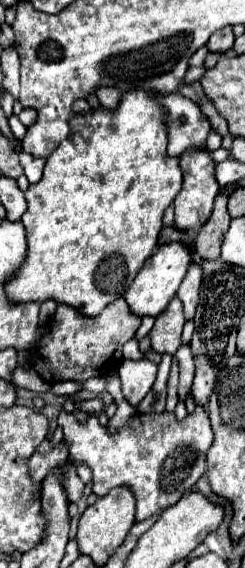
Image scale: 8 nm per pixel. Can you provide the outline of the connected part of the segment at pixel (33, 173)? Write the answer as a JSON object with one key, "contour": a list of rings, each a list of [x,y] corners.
{"contour":[[[20,153],[20,165],[24,167],[24,175],[28,177],[30,183],[38,183],[42,179],[42,169],[44,169],[44,159],[38,159],[30,153]]]}

